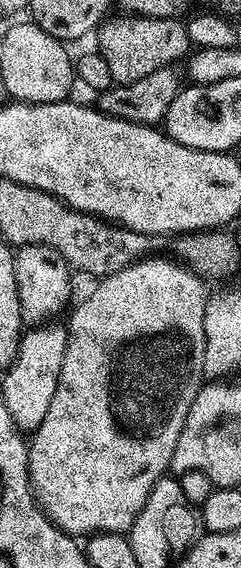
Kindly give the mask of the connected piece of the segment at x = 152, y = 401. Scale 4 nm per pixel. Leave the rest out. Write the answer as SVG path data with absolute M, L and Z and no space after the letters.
M155 254L150 258L137 260L125 266L111 276L104 276L99 284L79 305L74 305L71 322L66 323L67 345L65 358L61 362L61 374L57 382L57 391L53 393L53 402L49 402L49 410L45 414L45 422L35 429L29 440L27 453L29 454L29 478L31 488L35 491L35 498L43 508L43 513L62 530L69 532L76 538L86 537L97 532L130 533L137 514L145 506L149 494L161 477L168 471L171 464L173 446L185 424L189 414L189 406L193 406L193 398L197 398L199 389L205 383L203 367L205 366L205 306L209 299L209 292L203 289L204 281L197 273L191 271L186 264L178 259L162 260L162 255Z

